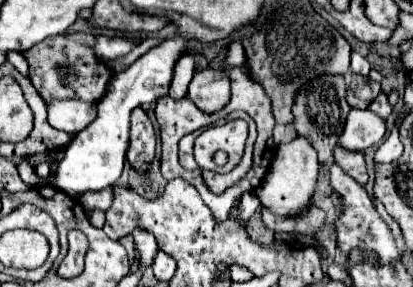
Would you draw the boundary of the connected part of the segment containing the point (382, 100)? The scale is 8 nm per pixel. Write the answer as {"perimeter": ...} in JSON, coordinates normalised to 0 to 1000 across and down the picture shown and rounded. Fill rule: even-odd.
{"perimeter":[[[918,328],[903,355],[898,355],[898,369],[893,369],[893,383],[903,383],[913,404],[923,404],[923,411],[942,411],[947,404],[947,390],[952,390],[952,369],[942,362],[942,348],[937,348],[937,328]]]}

